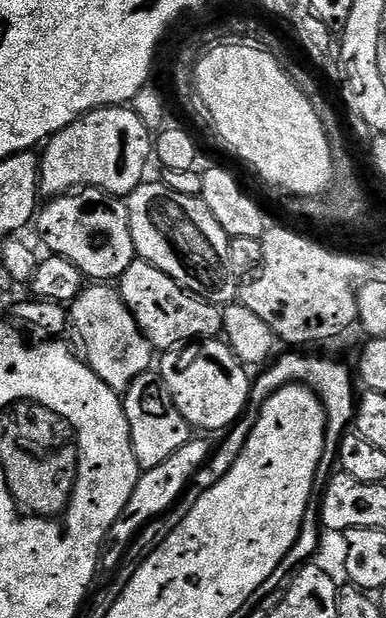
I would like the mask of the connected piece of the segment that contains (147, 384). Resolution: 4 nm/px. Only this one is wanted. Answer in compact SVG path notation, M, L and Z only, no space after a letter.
M154 371L142 373L124 390L122 406L128 419L132 451L136 455L139 470L160 467L160 463L176 455L180 447L184 447L192 440L190 424L186 422L184 415L180 415L180 411L176 411L163 378L157 377Z

